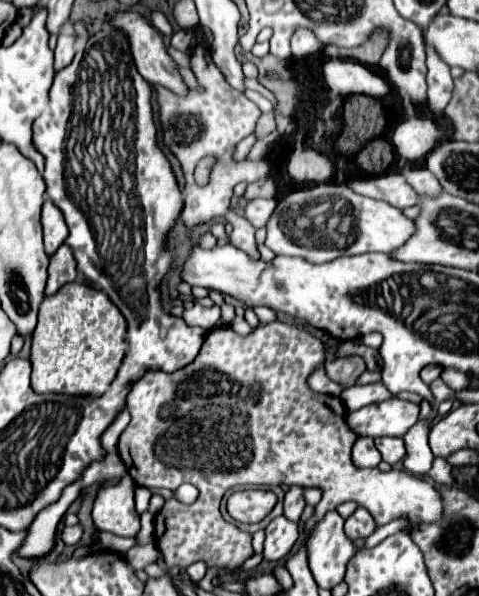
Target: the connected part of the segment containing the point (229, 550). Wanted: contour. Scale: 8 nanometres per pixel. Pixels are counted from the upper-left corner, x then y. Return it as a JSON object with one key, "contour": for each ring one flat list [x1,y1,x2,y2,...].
{"contour":[[284,323,256,327,246,337,236,335,230,331,230,327,216,327,208,331,200,355,186,369,180,369,178,373,146,373,134,383,128,395,128,411,132,421,118,441,118,451,122,461,126,461,130,477,140,487,178,489,182,483,192,483,200,491,192,505,170,499,156,515,156,545,170,567,178,565,186,569,194,561,206,561,208,567,220,565,226,569,236,569,254,553,252,535,224,521,220,513,220,499,228,487,246,483,320,487,322,501,316,505,316,515,306,523,306,529,310,529,314,521,322,517,322,513,336,509,344,501,356,501,360,507,368,509,378,525,386,525,402,517,412,525,430,525,442,519,442,493,422,477,394,469,388,473,382,473,380,469,354,469,350,451,358,437,346,425,346,409,340,397,318,395,308,385,308,377,324,363,324,359,326,351,320,339,304,329]]}

